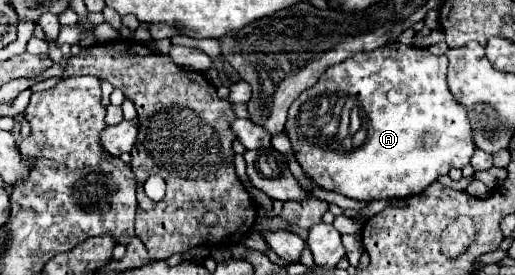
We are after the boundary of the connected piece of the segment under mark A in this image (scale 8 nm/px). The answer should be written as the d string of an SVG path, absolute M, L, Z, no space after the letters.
M401 42L386 44L383 48L377 48L373 52L369 52L369 54L353 54L353 58L347 58L347 62L339 62L335 66L329 66L329 70L325 70L325 74L321 74L321 78L317 80L317 84L311 86L309 90L303 90L303 94L299 94L299 98L291 104L289 116L287 116L285 134L291 140L291 146L295 150L297 162L301 164L301 168L305 170L305 174L315 184L319 184L325 190L333 190L333 192L339 192L339 194L349 196L353 200L359 200L359 202L387 200L387 198L395 198L395 196L421 194L439 176L449 174L451 168L463 168L463 166L467 166L469 160L471 160L471 156L473 156L473 152L477 150L477 146L473 142L471 122L467 118L467 108L461 106L453 98L453 94L451 94L451 90L447 86L447 58L445 56L433 56L427 48L405 46Z

